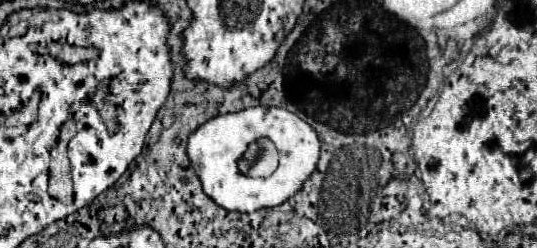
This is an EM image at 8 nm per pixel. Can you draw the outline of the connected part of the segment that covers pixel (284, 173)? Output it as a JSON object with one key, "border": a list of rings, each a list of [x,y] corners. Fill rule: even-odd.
{"border":[[[255,106],[235,114],[217,116],[203,126],[199,126],[187,144],[187,154],[193,162],[193,168],[203,184],[207,196],[225,210],[237,212],[255,212],[259,208],[273,208],[287,202],[295,196],[303,182],[315,172],[319,162],[321,142],[317,132],[303,122],[297,114],[285,108],[265,108]],[[267,138],[279,150],[279,168],[269,178],[251,178],[239,170],[239,162],[247,152],[249,144]]]}

